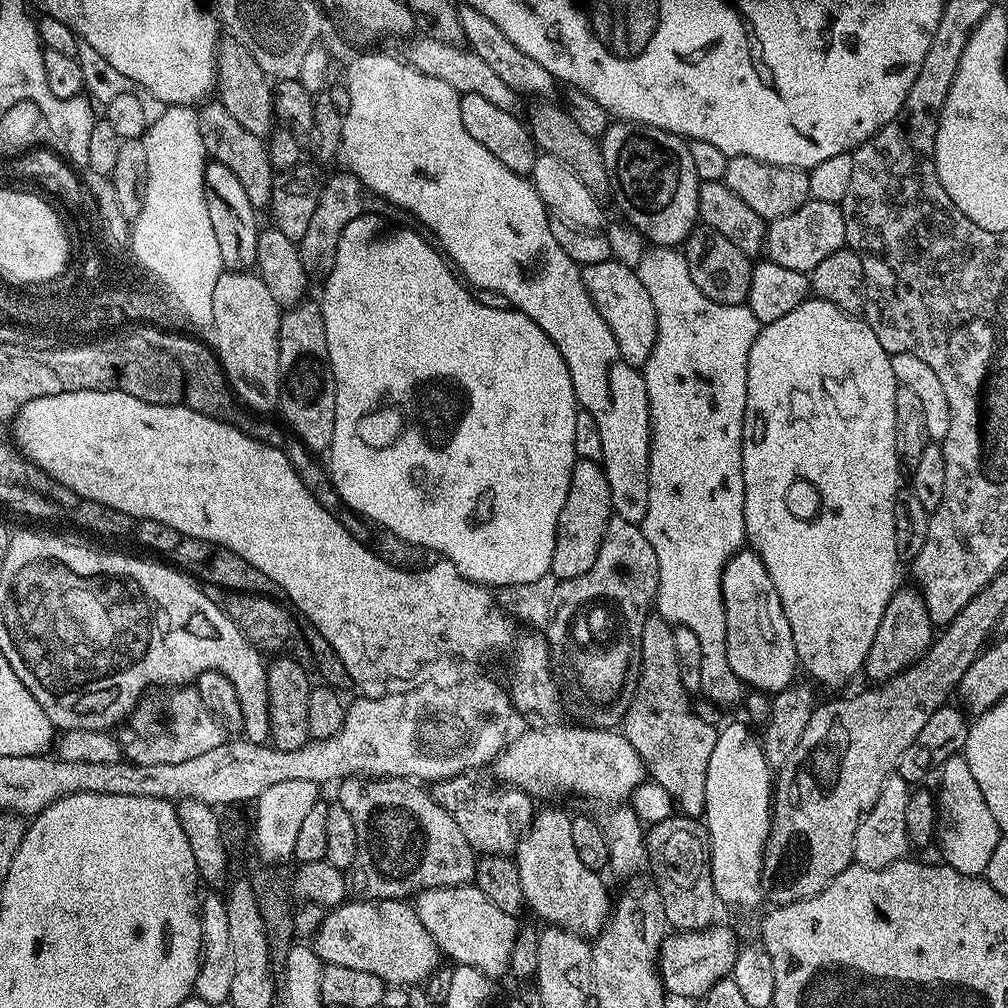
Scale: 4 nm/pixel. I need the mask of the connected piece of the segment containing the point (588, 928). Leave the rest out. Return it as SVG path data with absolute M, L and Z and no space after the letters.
M544 808L535 813L528 829L520 835L514 849L518 878L522 878L525 905L533 908L548 926L569 928L585 938L595 938L610 915L608 888L599 871L588 868L574 846L570 831L572 816L560 808Z

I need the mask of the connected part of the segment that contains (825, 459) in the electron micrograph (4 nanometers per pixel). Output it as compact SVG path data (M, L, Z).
M809 298L794 310L790 310L790 314L786 314L786 318L778 318L778 322L770 322L761 327L758 338L754 338L754 346L750 346L750 358L748 359L748 369L746 370L746 414L744 415L744 429L742 430L742 478L744 479L744 534L747 543L750 545L751 551L757 552L762 558L762 562L766 566L766 570L770 574L770 582L774 582L774 590L778 590L778 598L782 602L782 610L786 610L786 622L790 622L790 634L794 638L794 650L796 651L796 659L799 667L804 668L813 676L813 681L818 680L825 684L828 688L840 688L847 682L851 676L860 676L866 658L870 654L870 646L874 646L874 634L878 634L878 626L882 622L882 614L886 614L886 606L890 602L890 598L896 593L898 581L896 581L896 567L898 561L896 559L896 547L894 546L894 502L896 501L897 492L901 491L900 484L900 468L902 469L902 461L896 452L896 419L894 418L894 394L897 390L897 382L894 378L894 366L892 365L892 357L886 350L882 350L882 342L878 342L878 338L874 338L874 330L870 330L870 326L863 319L857 318L855 315L838 310L838 306L834 306L825 300L817 300Z

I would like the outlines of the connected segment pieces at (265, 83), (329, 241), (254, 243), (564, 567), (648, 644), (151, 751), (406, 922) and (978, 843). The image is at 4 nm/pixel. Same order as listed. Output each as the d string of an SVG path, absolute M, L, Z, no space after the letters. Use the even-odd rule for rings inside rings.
M224 38L216 50L216 83L218 85L218 102L230 110L230 115L236 119L250 134L261 138L267 137L274 128L274 109L272 98L273 85L265 76L262 66L254 62L254 54L250 54L243 40Z
M341 170L334 173L329 180L325 179L320 190L318 206L314 206L314 215L310 217L310 226L298 242L302 266L309 278L317 282L327 280L330 270L334 270L342 230L346 230L346 226L350 226L354 218L376 214L380 207L382 207L380 197L375 196L353 172Z
M208 162L204 165L204 193L206 211L210 213L210 226L214 229L214 239L218 241L218 254L222 254L225 269L233 272L255 269L261 225L256 224L258 210L250 202L242 182L238 182L238 178L227 166Z
M577 459L570 478L570 490L566 494L566 506L562 506L562 514L558 514L550 573L553 581L578 578L578 574L586 574L586 570L594 566L594 558L598 558L598 550L602 546L602 534L606 534L606 526L613 515L610 482L606 480L603 463Z
M650 614L639 625L640 632L640 673L636 676L636 689L632 692L632 701L624 712L624 736L638 750L642 758L644 771L662 790L670 794L673 805L683 815L693 818L703 817L706 806L706 766L710 766L710 753L714 751L717 726L707 725L696 716L692 709L693 701L682 686L682 673L678 670L678 650L674 650L673 625L667 624L658 614Z
M172 686L167 690L152 690L140 697L136 709L128 715L118 728L118 743L123 759L134 764L158 766L190 762L206 750L225 743L225 725L202 702L202 698L192 686Z
M349 899L337 904L325 915L322 926L314 937L316 953L325 964L350 966L353 970L367 970L378 974L388 986L420 986L427 981L434 969L441 967L442 953L440 947L430 938L422 926L415 907L404 900L361 900Z
M962 754L949 758L938 770L940 776L940 792L938 790L938 842L940 840L940 852L943 863L949 864L958 874L967 876L984 876L990 866L990 857L994 850L998 850L998 842L1002 839L1002 833L998 822L994 822L994 814L990 814L990 806L986 806L986 797L978 787L977 780Z

